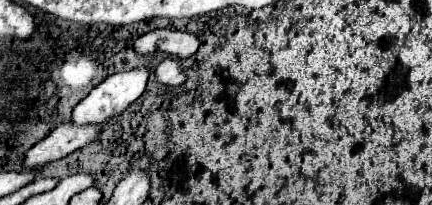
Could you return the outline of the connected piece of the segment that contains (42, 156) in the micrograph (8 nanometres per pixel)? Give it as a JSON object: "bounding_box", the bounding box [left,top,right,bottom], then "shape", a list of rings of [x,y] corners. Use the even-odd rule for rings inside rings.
{"bounding_box":[24,124,100,170],"shape":[[[60,124],[52,134],[32,146],[24,156],[24,168],[34,170],[48,162],[62,160],[70,152],[86,146],[98,136],[100,128],[96,126],[74,126],[74,124]]]}

